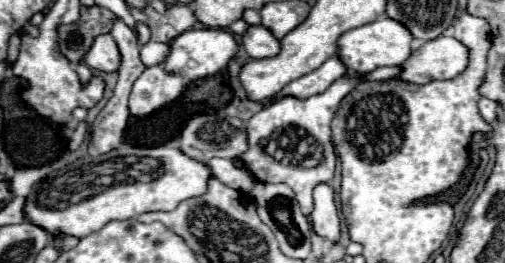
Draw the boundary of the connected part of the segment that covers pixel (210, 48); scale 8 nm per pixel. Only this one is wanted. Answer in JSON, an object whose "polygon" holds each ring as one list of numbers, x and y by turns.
{"polygon":[[194,28,182,32,174,42,172,42,172,52,164,64,168,72,180,72,182,76,196,80,196,78,206,78,222,68,228,66,228,62,236,56,238,52,238,42,234,34,226,28]]}

